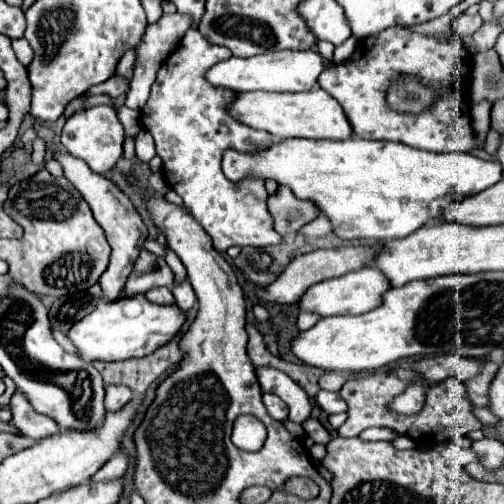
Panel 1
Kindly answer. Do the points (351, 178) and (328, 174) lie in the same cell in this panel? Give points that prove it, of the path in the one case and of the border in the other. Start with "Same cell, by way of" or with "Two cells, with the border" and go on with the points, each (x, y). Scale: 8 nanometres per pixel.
Same cell, by way of (339, 178)

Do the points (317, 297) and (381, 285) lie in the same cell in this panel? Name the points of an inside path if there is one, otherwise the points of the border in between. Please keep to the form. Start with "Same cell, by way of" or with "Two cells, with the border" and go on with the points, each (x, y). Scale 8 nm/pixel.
Same cell, by way of (349, 282)

